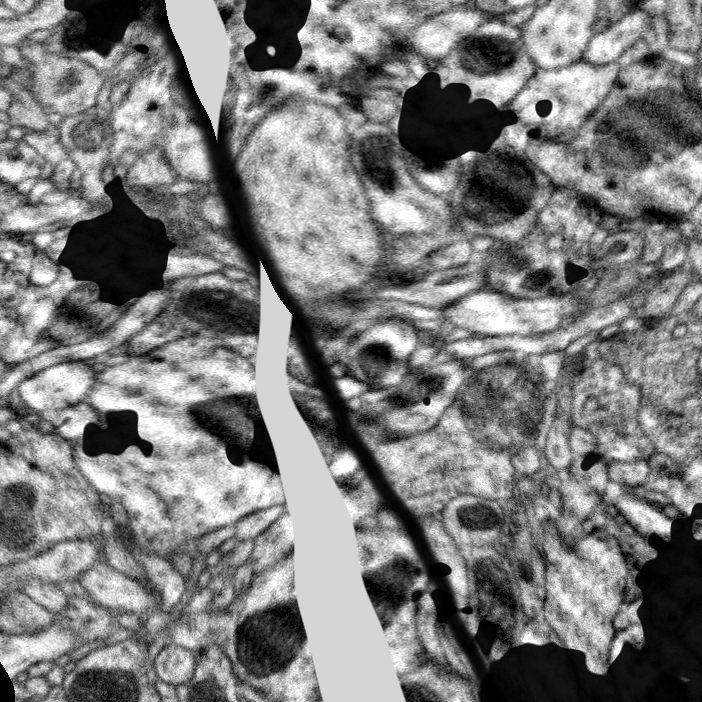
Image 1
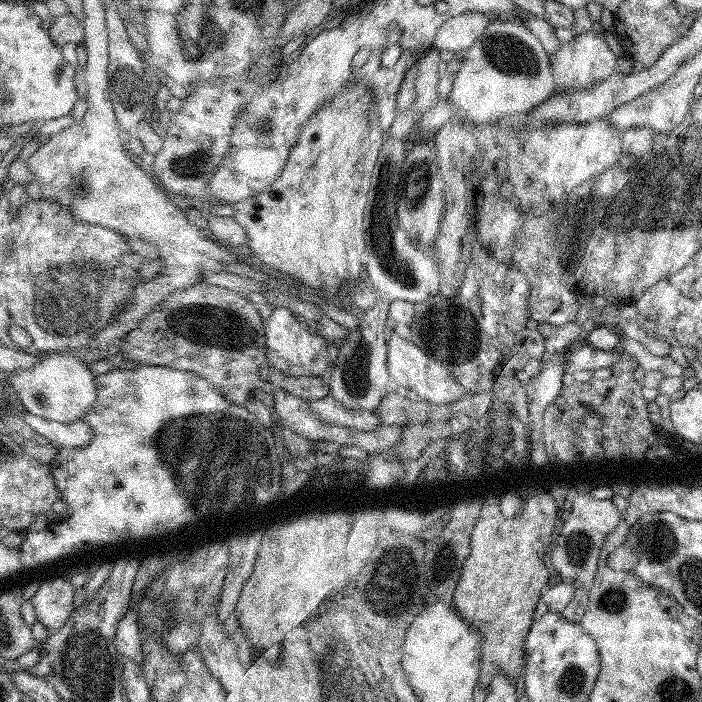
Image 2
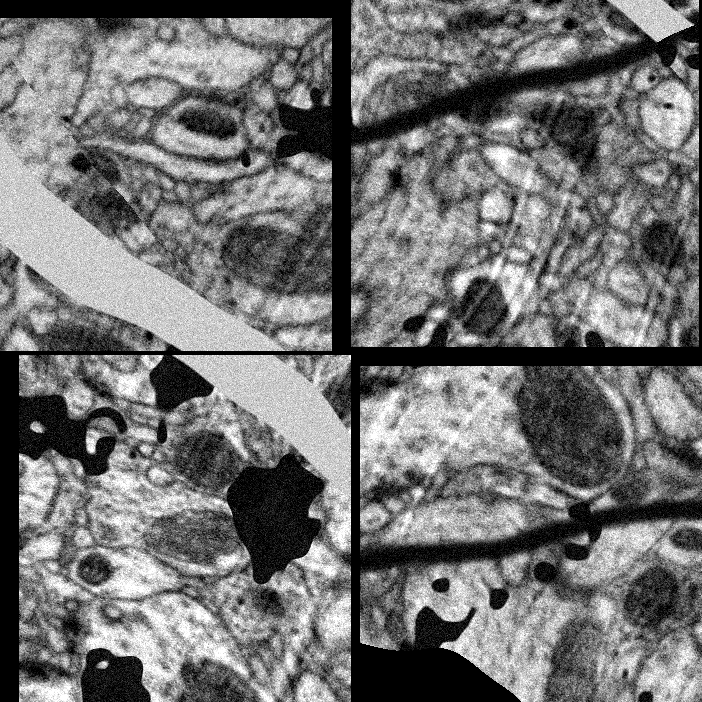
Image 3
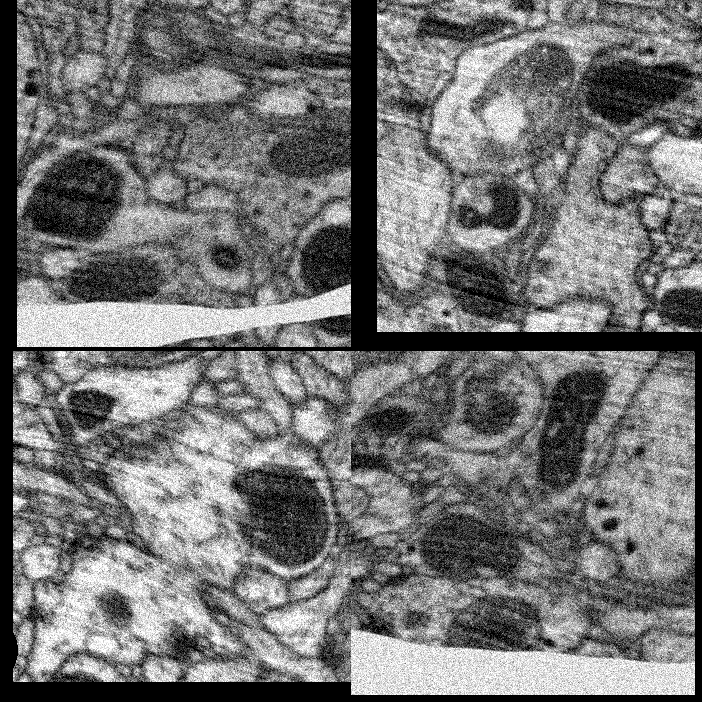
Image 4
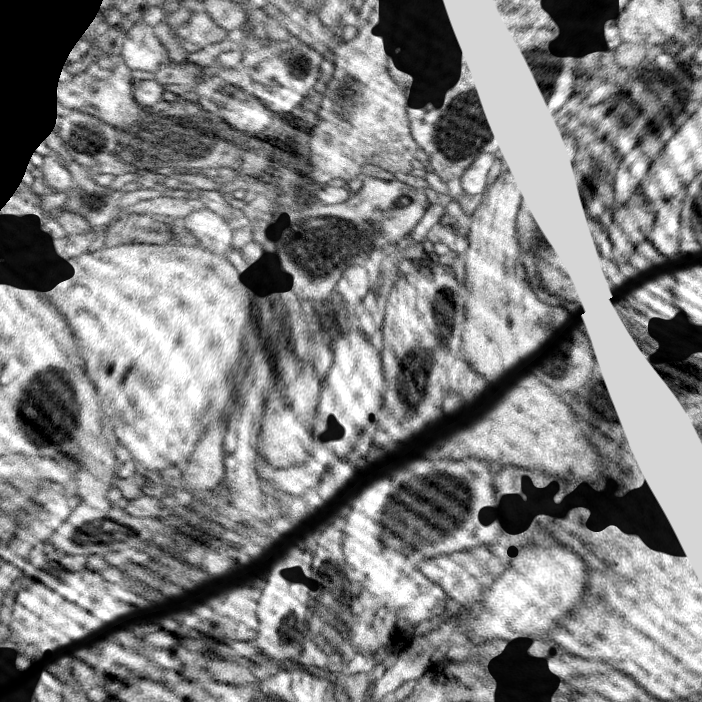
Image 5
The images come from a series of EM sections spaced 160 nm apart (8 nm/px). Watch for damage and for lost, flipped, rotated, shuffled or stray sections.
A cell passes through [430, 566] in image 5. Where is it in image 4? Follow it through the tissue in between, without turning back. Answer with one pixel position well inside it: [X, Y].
[261, 592]

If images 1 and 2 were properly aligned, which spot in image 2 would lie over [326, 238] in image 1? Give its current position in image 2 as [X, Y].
[340, 259]

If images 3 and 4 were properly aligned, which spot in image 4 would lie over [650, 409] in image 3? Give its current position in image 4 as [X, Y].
[323, 444]

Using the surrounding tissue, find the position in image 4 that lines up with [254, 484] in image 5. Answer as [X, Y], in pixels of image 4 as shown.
[620, 611]

